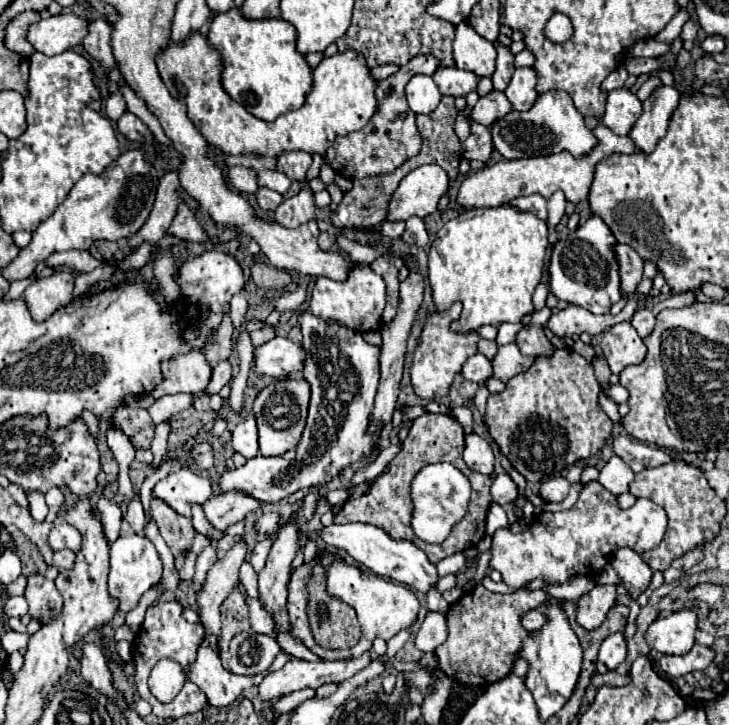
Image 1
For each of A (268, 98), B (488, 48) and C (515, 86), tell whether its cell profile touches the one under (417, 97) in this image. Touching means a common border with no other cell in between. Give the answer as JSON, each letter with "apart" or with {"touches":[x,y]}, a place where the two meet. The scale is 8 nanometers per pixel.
{"A":"apart","B":"apart","C":"apart"}

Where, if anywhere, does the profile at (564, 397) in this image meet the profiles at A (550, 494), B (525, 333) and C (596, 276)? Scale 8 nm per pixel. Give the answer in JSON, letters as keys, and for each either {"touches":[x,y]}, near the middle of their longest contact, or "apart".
{"A":{"touches":[549,477]},"B":{"touches":[546,355]},"C":"apart"}

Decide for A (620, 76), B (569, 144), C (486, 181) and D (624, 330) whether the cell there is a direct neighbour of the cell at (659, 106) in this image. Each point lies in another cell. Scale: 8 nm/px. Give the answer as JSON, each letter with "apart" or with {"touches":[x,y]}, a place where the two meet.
{"A":"apart","B":"apart","C":{"touches":[632,142]},"D":"apart"}

